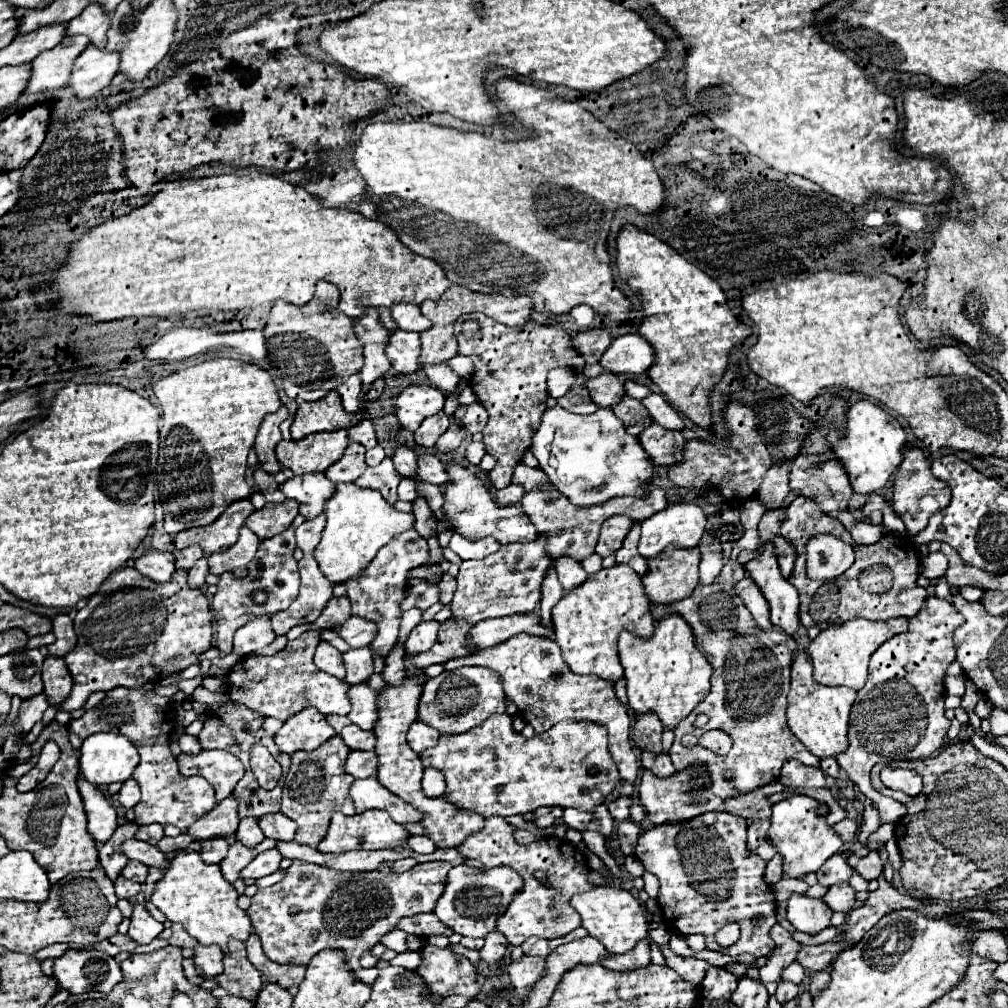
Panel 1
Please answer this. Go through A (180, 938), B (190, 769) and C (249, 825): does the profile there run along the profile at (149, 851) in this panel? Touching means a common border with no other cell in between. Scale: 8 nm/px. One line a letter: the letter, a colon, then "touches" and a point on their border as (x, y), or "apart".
A: apart
B: apart
C: apart

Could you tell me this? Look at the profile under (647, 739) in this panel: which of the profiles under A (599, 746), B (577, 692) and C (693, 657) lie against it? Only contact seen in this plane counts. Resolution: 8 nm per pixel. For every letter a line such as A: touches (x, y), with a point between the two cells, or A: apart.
A: apart
B: touches (630, 733)
C: touches (654, 714)

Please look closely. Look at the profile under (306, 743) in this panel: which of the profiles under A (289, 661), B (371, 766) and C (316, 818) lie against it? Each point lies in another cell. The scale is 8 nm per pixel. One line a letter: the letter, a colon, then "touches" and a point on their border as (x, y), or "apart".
A: touches (307, 708)
B: apart
C: touches (316, 747)

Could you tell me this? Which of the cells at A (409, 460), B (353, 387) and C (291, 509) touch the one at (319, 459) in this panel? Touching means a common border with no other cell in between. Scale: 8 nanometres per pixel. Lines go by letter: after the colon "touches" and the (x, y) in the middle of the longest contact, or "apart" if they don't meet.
A: apart
B: apart
C: apart

